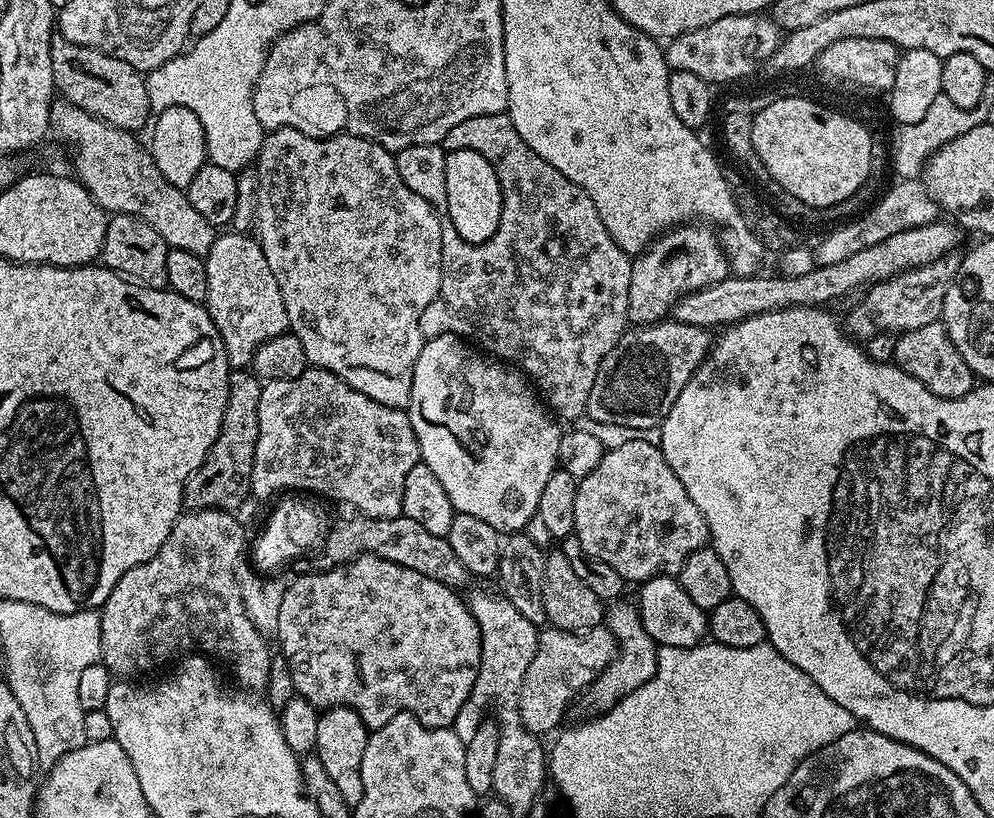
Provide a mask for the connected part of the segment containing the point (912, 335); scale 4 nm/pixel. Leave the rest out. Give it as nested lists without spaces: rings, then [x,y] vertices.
[[[940,320],[930,322],[930,326],[918,326],[918,330],[899,333],[892,360],[897,368],[910,374],[910,378],[918,378],[930,394],[943,400],[962,398],[973,390],[974,377],[970,366],[966,366],[966,358],[958,354],[954,342],[950,342],[950,334]]]

